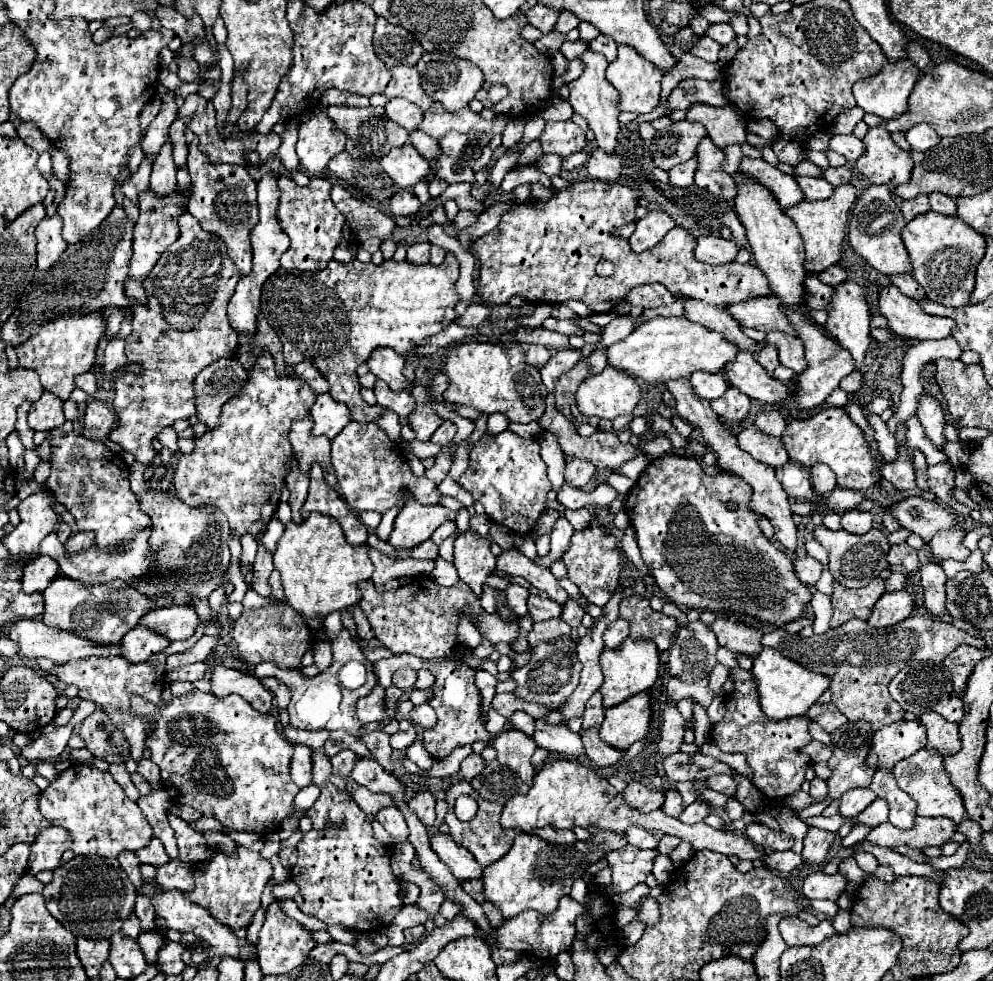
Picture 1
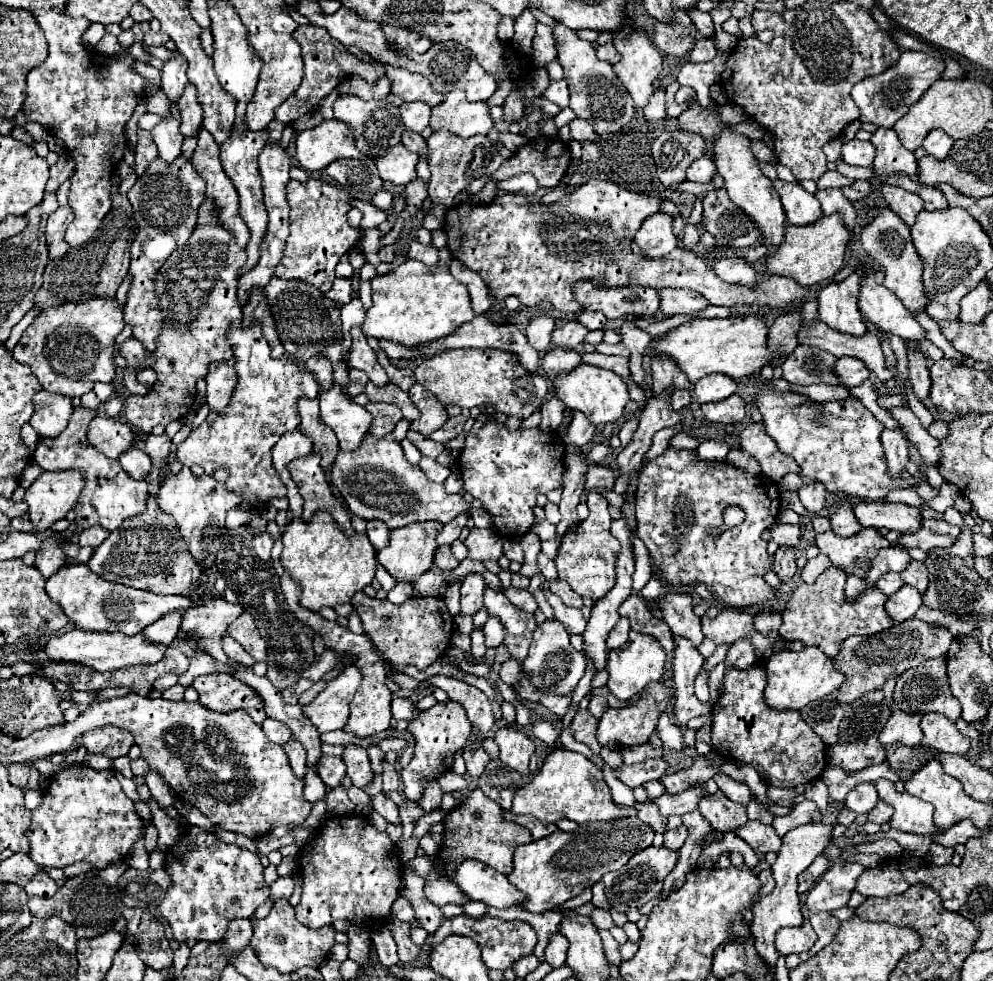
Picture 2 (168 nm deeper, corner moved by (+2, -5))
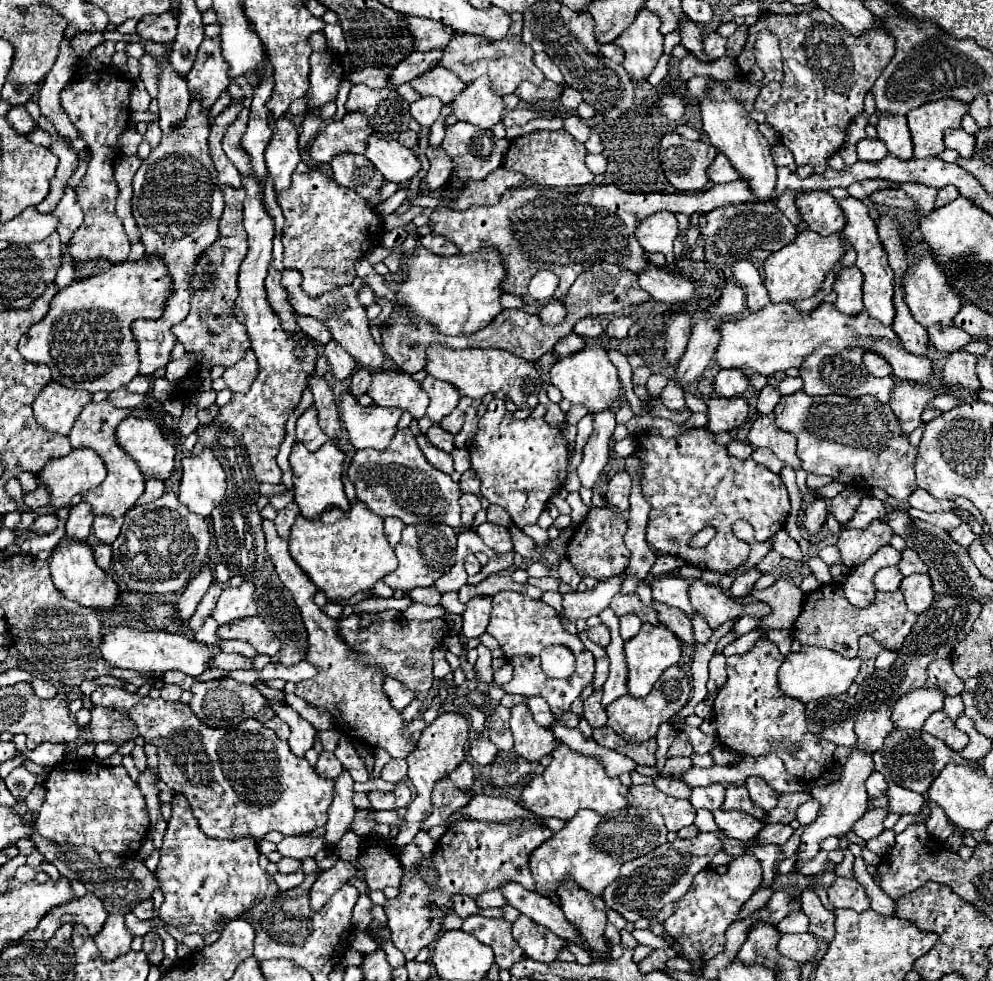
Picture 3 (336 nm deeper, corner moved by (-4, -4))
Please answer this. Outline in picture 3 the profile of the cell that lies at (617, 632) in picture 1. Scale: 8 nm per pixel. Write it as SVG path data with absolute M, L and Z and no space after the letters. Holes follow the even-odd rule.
M636 614L622 616L620 618L620 636L622 636L622 640L632 640L638 634L640 626L642 626L642 622Z

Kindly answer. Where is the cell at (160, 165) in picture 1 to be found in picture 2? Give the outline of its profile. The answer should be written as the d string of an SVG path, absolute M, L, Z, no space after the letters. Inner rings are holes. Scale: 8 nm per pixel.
M172 113L162 117L160 123L152 129L152 139L158 147L158 155L164 159L164 161L174 161L182 151L182 133L180 133L180 119L174 117Z

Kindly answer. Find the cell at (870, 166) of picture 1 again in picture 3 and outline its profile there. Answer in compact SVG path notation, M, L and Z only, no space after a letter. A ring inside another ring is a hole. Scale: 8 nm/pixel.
M892 114L878 116L878 138L886 144L888 152L900 160L912 160L912 136L906 124L906 118L896 118Z

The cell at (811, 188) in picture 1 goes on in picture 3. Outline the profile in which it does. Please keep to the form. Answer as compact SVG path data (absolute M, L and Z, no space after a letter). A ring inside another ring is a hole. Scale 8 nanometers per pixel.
M852 196L840 198L838 200L844 218L846 218L846 226L844 226L844 236L846 240L854 246L854 250L858 252L858 260L856 266L862 270L864 274L864 308L872 318L878 318L884 326L892 326L894 324L894 316L896 316L896 308L894 308L894 272L888 264L888 256L886 250L882 248L882 242L876 234L876 224L872 222L872 218L868 216L866 206L862 204L862 200L856 200Z

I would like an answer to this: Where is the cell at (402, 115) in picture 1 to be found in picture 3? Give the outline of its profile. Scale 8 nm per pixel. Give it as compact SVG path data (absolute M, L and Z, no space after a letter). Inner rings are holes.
M434 96L420 98L420 100L410 104L412 118L424 128L430 128L438 120L440 110L442 110L442 102L440 102L440 98L434 98Z

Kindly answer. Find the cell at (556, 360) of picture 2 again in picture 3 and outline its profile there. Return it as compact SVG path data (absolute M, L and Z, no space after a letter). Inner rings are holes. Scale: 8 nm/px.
M570 332L568 336L560 338L560 342L556 342L556 346L554 346L556 360L562 360L562 358L566 358L566 356L574 354L574 352L580 352L584 346L586 346L584 338L580 338L580 336L576 336L576 334L572 334L572 332Z

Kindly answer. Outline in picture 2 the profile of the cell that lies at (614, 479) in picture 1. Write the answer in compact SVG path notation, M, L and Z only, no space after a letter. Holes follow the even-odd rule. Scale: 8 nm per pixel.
M590 491L586 501L588 501L590 515L588 519L576 523L574 529L562 537L558 557L556 557L556 567L558 567L558 577L568 581L572 591L598 601L610 591L610 587L614 587L614 579L616 579L614 569L616 569L616 557L618 557L620 543L610 533L612 517L608 513L606 499L602 499L600 493Z

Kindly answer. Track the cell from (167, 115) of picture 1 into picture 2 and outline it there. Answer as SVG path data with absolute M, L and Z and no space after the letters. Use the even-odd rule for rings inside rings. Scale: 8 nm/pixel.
M174 51L162 67L162 91L168 95L170 101L174 101L182 95L186 81L186 59Z

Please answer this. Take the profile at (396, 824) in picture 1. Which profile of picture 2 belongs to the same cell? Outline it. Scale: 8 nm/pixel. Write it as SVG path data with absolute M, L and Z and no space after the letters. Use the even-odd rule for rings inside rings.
M384 793L372 795L370 799L372 799L372 809L374 809L376 813L380 813L386 821L390 821L390 823L394 823L394 825L398 825L398 823L400 823L398 807L396 807L396 803L394 803L392 799L388 799Z

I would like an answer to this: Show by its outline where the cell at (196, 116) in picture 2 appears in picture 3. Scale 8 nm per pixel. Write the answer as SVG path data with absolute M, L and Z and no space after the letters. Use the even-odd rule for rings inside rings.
M204 38L186 82L190 98L198 96L202 110L208 110L228 88L228 68L220 58L220 38Z

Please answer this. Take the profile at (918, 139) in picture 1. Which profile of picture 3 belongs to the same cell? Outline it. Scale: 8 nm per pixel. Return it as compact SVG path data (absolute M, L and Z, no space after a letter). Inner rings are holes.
M946 130L944 144L946 144L946 148L956 150L962 158L968 158L968 156L972 156L972 150L974 150L974 136L964 130Z

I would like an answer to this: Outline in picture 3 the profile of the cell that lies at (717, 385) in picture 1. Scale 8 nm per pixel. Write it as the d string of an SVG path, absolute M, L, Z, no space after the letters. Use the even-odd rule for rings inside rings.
M720 370L714 378L714 394L724 398L742 396L748 388L748 378L740 374L740 370Z

